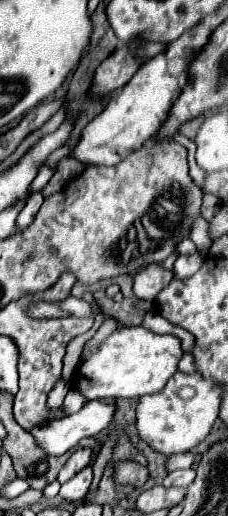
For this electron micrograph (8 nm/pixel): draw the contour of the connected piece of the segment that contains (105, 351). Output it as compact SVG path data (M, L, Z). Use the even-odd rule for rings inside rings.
M127 326L115 330L101 348L81 360L77 366L79 380L77 390L83 392L87 400L97 398L139 398L143 394L161 392L167 380L177 372L177 364L183 358L181 340L169 334L155 334L143 326Z

